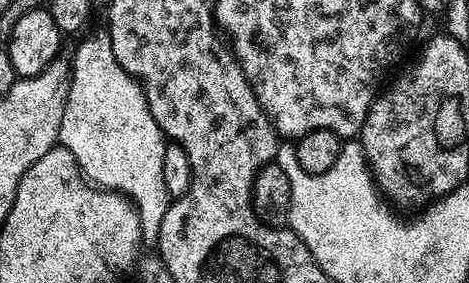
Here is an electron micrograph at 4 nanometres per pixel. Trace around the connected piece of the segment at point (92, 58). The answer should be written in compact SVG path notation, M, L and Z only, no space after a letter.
M109 35L88 37L72 56L72 81L58 139L61 147L68 149L76 158L87 180L97 187L115 190L132 199L142 222L143 241L157 241L160 222L164 222L164 214L172 203L171 194L164 184L164 150L168 140L150 113L150 104L146 101L141 83L116 60Z

